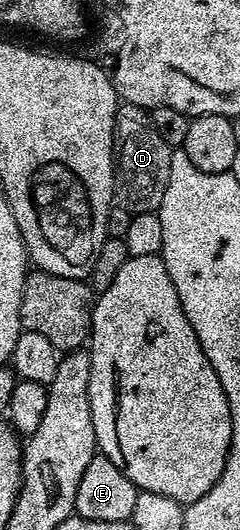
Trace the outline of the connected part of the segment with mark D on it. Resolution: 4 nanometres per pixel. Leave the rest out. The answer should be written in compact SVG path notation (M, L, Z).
M117 105L114 136L112 137L112 165L116 167L116 175L112 181L115 205L126 208L126 212L133 215L159 211L162 196L166 192L166 180L170 176L172 151L173 147L169 146L166 140L162 140L162 136L158 136L158 128L154 128L151 113L145 107Z

